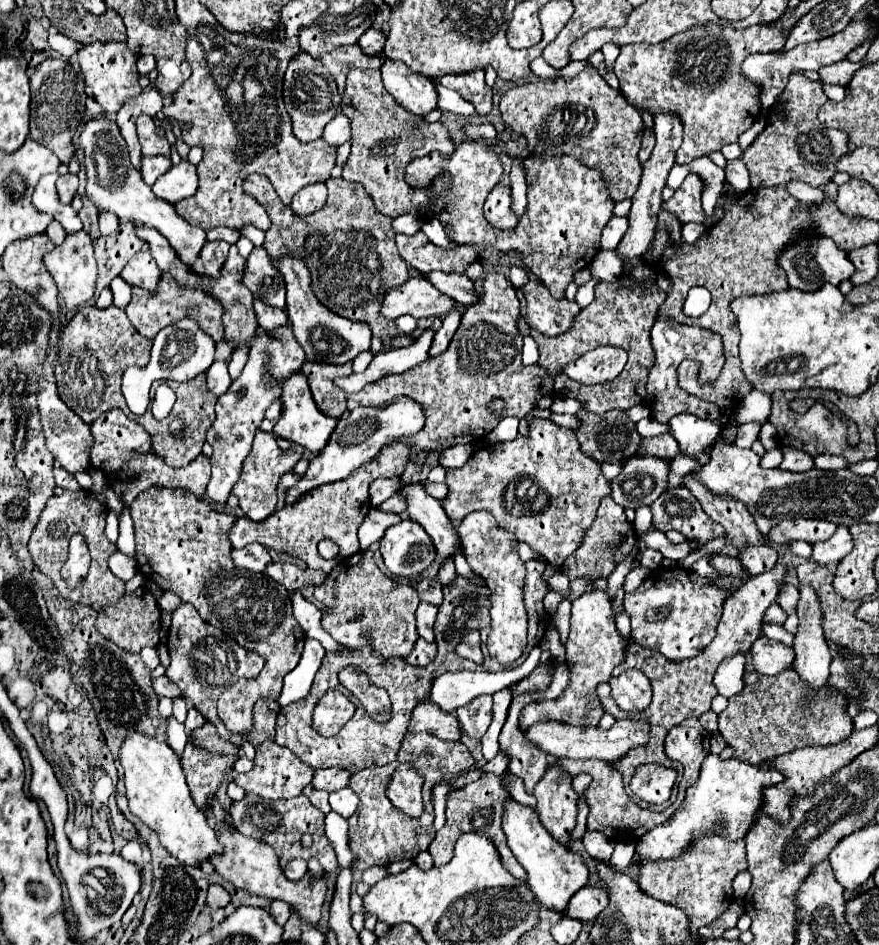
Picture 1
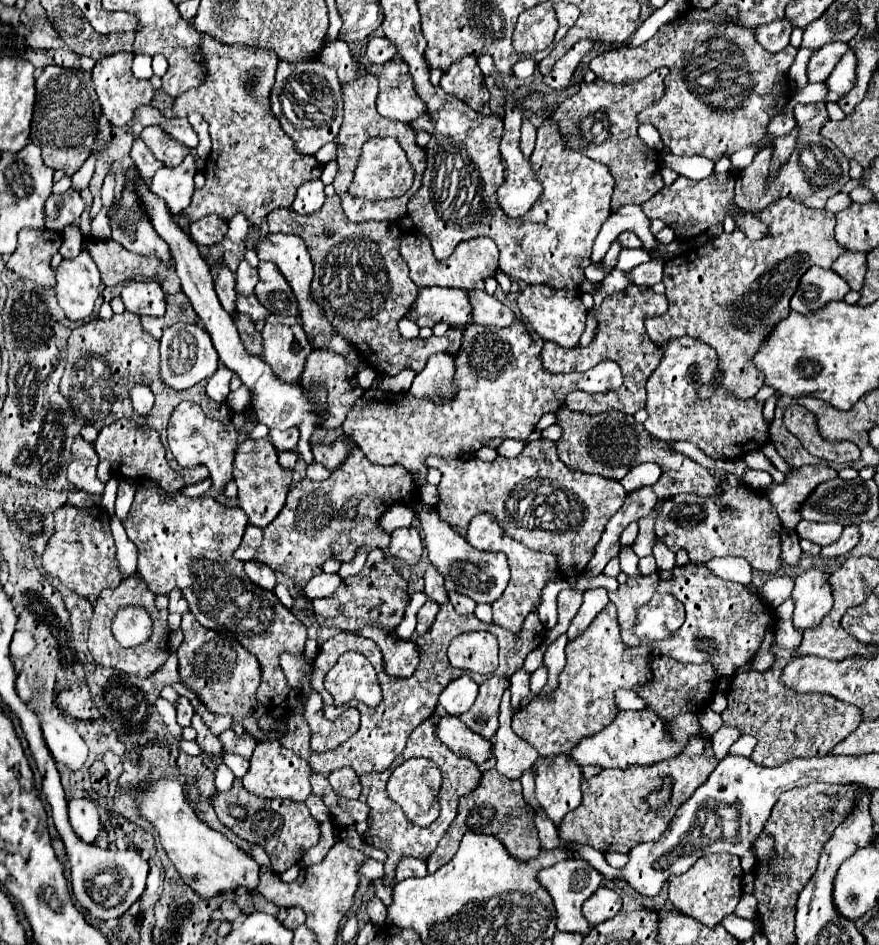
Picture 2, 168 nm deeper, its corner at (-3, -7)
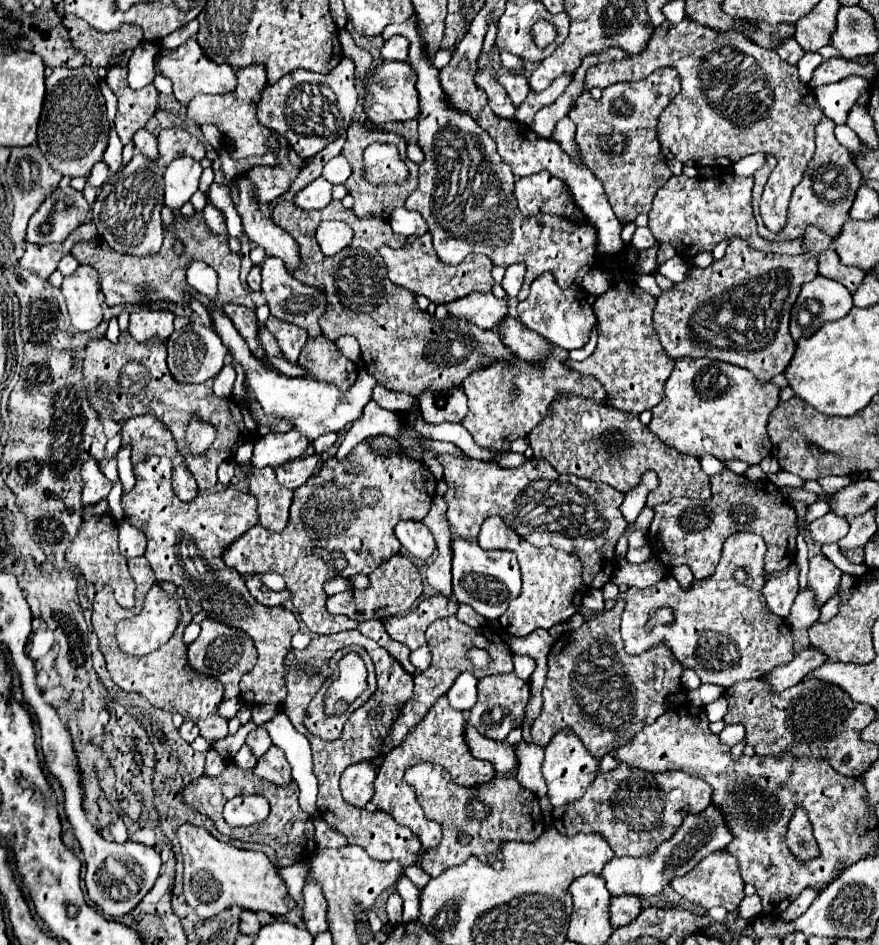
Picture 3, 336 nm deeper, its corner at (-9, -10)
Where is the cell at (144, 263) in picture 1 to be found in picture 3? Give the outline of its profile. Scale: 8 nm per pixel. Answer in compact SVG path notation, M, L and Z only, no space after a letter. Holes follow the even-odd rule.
M135 307L131 311L129 333L137 343L145 343L153 337L159 337L161 341L165 341L173 333L173 313Z

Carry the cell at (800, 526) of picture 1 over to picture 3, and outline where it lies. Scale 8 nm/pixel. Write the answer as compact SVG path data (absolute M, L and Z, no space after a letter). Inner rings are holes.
M829 511L827 515L815 519L811 525L809 525L809 531L811 531L811 537L817 541L817 543L837 543L839 539L843 539L849 531L849 523L845 517L841 515L835 515L833 511Z

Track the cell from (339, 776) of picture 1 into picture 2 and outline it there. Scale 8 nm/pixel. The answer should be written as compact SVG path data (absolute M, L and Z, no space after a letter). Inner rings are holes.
M341 768L329 774L329 782L335 790L337 796L343 798L359 798L361 794L361 784L359 784L359 776L355 774L353 768Z

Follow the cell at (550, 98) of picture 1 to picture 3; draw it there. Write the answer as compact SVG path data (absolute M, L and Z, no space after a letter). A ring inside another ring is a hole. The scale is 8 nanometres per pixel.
M663 67L649 77L631 83L615 83L603 89L603 99L595 101L583 93L577 107L569 113L577 125L575 141L581 149L581 161L603 183L617 219L625 225L637 215L647 213L657 189L671 177L667 160L657 139L657 121L661 111L681 91L681 79L675 67Z

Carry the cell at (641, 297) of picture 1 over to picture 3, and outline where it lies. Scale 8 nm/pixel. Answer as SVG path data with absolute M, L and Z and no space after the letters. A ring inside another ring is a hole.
M621 281L617 285L611 285L607 289L605 295L597 297L593 311L597 315L597 325L599 325L599 337L597 337L597 347L595 351L581 363L575 361L565 361L565 365L569 365L569 369L577 371L577 373L585 373L585 375L593 375L595 379L601 381L601 385L607 391L607 403L611 407L617 407L621 411L629 411L629 413L643 413L645 409L653 409L661 399L663 399L663 387L665 381L669 379L675 361L665 353L665 349L659 343L659 335L653 329L653 321L651 321L651 311L655 307L655 297L651 297L649 293L645 293L641 287L637 287L631 281Z

